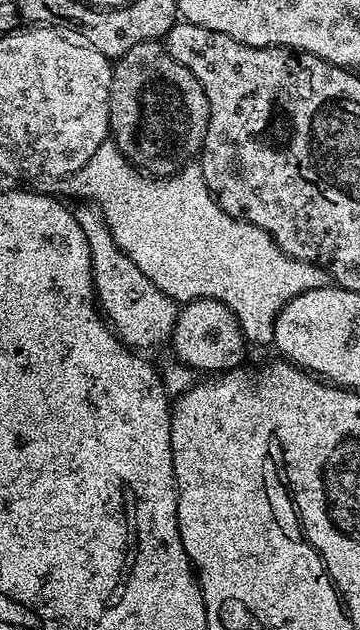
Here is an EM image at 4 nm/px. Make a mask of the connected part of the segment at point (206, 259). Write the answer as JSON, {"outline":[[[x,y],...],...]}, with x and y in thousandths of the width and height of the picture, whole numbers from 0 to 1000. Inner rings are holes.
{"outline":[[[317,224],[283,227],[247,256],[200,278],[161,286],[161,308],[244,316],[275,327],[283,352],[308,367],[314,383],[447,459],[489,478],[600,475],[658,503],[675,537],[689,546],[750,546],[764,535],[764,506],[817,468],[881,459],[911,448],[914,438],[881,421],[808,411],[758,383],[736,363],[675,348],[650,348],[600,319],[575,297],[561,263],[519,262],[461,281],[422,281],[356,254]]]}

